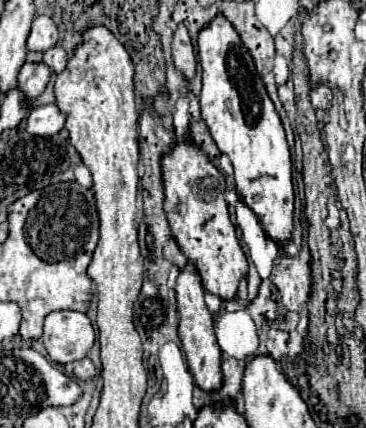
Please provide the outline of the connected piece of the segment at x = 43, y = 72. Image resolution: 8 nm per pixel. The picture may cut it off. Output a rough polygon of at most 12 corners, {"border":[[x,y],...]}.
{"border":[[42,61],[24,63],[18,89],[28,99],[44,91],[52,69]]}

